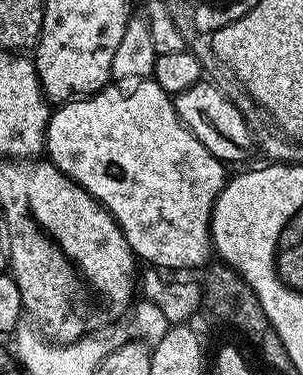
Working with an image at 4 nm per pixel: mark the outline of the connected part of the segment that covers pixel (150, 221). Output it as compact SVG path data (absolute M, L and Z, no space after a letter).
M141 80L132 87L130 94L124 94L122 87L117 84L110 84L103 90L97 91L95 94L82 96L79 98L70 98L68 102L62 102L50 113L49 123L45 129L45 149L48 161L58 166L65 175L73 182L78 182L89 195L93 197L93 201L104 206L109 212L109 217L121 231L120 237L129 245L130 250L138 259L141 258L153 268L160 268L165 272L172 272L183 268L201 268L210 261L211 258L211 235L209 232L209 219L213 213L213 205L217 202L219 192L225 186L227 181L226 167L215 156L211 156L211 152L207 152L207 148L203 148L203 144L199 144L199 140L188 130L187 127L179 120L179 116L173 107L173 98L171 94L165 91L154 80Z

